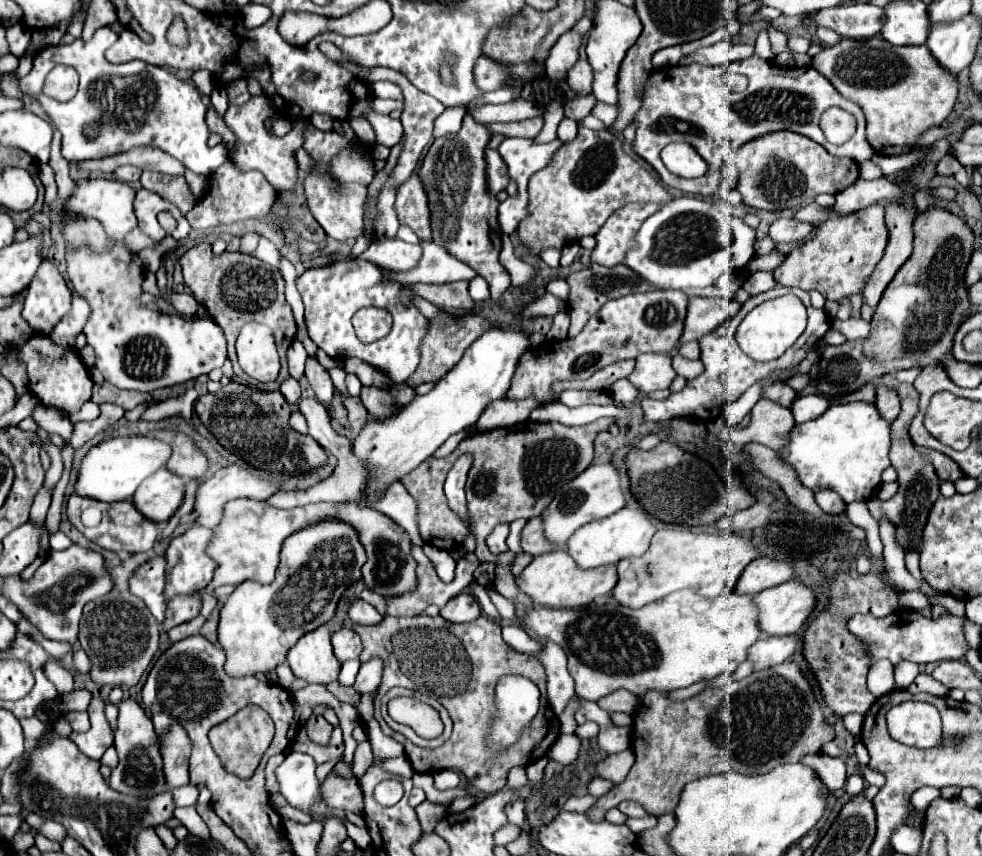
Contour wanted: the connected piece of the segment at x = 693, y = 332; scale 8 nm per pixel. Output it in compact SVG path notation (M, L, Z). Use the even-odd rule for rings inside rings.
M690 297L688 301L688 315L684 321L682 337L674 347L674 353L688 341L696 341L706 333L712 333L718 325L728 321L734 313L738 313L740 303L736 299L704 299L704 297Z

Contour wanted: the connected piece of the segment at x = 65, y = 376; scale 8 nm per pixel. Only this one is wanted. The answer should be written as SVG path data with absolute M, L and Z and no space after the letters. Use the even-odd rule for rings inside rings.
M32 335L22 345L16 345L14 349L16 349L18 359L26 365L28 381L30 381L28 389L32 395L38 397L38 401L42 405L62 409L66 415L74 415L80 411L80 407L86 401L90 401L94 383L88 377L88 373L80 361L80 357L76 355L76 351L72 351L68 347L58 347L46 335Z

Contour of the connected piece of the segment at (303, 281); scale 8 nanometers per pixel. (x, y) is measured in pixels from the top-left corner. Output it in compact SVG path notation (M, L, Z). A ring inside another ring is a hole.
M352 259L352 261L336 261L330 267L318 267L318 269L306 269L298 277L298 291L304 301L304 319L310 333L310 339L324 349L330 357L348 359L358 357L364 363L372 365L374 369L380 369L392 383L402 385L406 379L414 373L414 367L420 363L420 347L424 341L424 335L428 333L428 321L420 313L420 309L412 303L416 293L412 287L402 285L398 281L388 279L390 269L380 267L372 261ZM360 307L382 307L388 309L394 317L392 331L374 341L374 343L362 343L356 339L354 327L350 323L352 315Z

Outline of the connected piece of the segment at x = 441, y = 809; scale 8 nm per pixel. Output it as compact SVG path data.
M424 801L416 807L416 815L418 815L418 821L422 825L422 831L434 831L438 821L446 815L446 807L438 805L438 803Z

